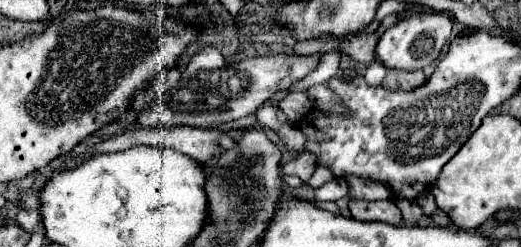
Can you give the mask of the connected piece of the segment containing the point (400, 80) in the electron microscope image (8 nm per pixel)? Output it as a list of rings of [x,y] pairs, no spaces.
[[[388,71],[382,87],[384,89],[402,89],[402,91],[412,91],[416,87],[422,87],[426,83],[424,71]]]

